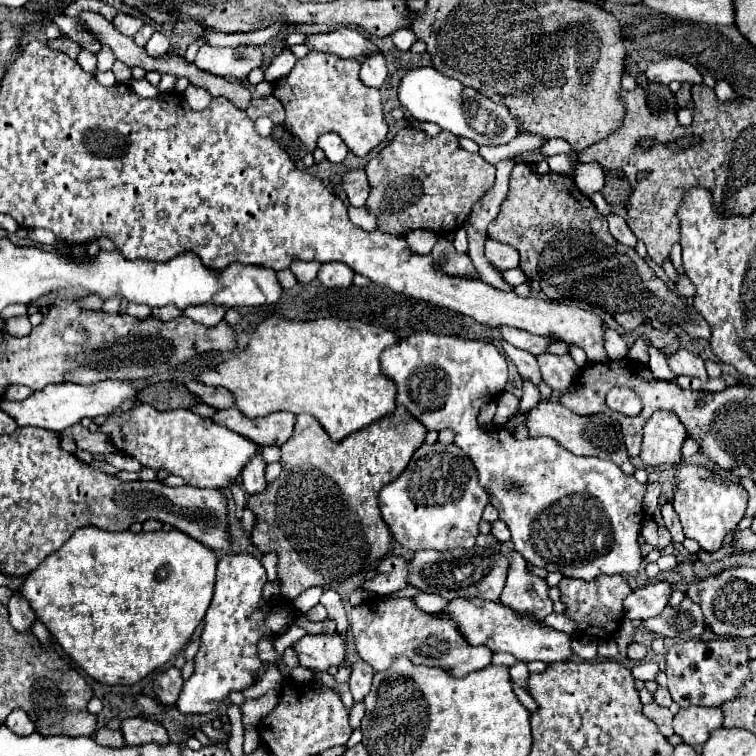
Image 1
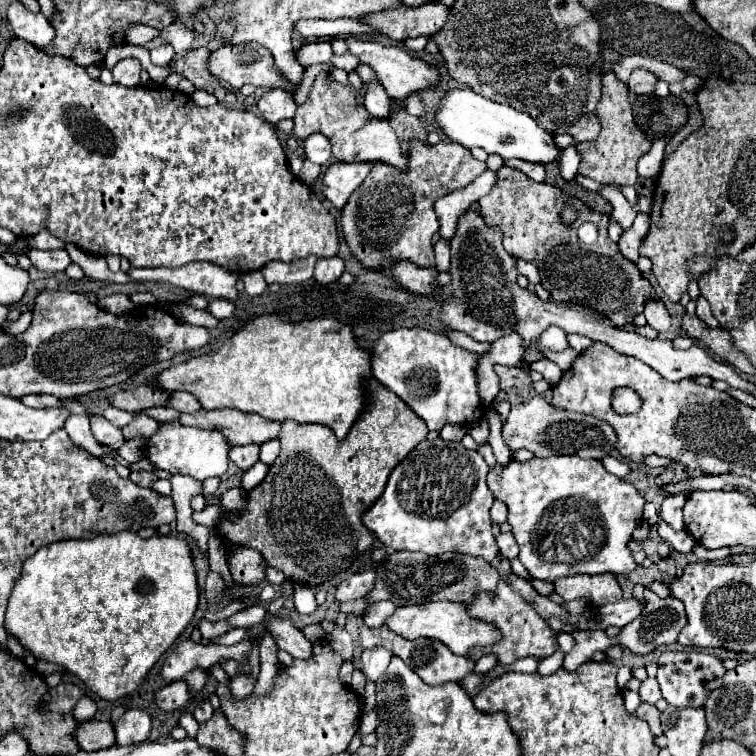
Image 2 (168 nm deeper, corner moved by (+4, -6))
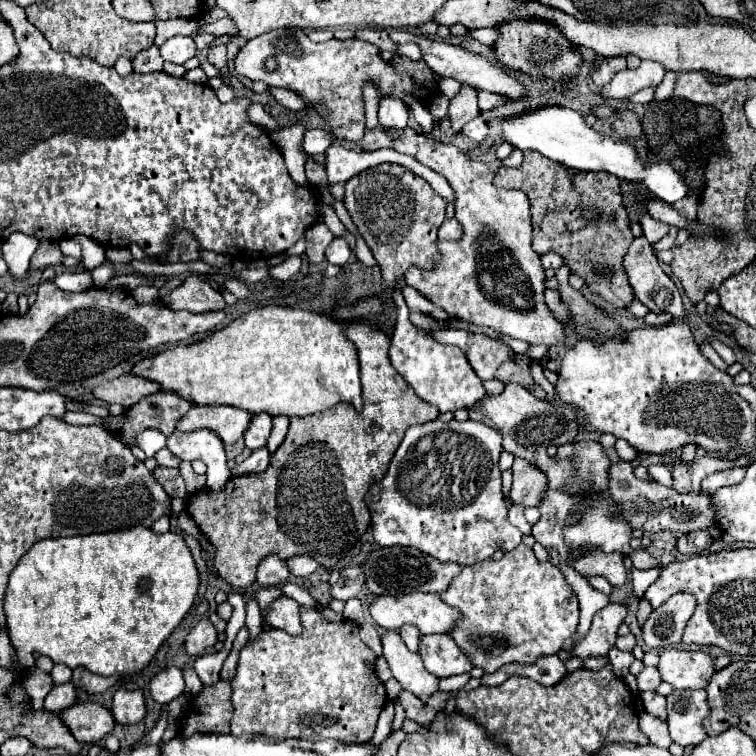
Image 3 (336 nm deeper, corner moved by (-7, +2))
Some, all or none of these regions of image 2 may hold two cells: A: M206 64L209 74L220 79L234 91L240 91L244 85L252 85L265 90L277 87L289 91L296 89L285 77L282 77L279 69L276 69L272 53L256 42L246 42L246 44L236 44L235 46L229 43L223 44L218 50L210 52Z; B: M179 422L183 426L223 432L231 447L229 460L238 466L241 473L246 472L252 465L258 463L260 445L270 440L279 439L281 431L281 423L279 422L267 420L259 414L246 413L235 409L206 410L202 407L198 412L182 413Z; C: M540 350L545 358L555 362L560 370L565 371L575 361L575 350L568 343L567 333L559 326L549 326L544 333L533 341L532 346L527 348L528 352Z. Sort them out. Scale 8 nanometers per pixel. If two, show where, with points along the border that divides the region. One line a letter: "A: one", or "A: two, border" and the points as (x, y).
A: one
B: two, border (259, 446), (256, 443), (246, 443), (231, 447)
C: two, border (570, 349), (554, 351), (542, 348), (540, 350)

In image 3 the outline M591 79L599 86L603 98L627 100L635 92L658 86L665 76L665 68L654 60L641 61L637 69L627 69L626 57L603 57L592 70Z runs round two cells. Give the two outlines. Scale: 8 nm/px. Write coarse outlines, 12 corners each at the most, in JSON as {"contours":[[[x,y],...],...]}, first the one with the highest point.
{"contours":[[[603,57],[591,79],[602,88],[627,69],[626,57]],[[644,60],[615,74],[599,88],[605,99],[627,100],[658,86],[661,64]]]}

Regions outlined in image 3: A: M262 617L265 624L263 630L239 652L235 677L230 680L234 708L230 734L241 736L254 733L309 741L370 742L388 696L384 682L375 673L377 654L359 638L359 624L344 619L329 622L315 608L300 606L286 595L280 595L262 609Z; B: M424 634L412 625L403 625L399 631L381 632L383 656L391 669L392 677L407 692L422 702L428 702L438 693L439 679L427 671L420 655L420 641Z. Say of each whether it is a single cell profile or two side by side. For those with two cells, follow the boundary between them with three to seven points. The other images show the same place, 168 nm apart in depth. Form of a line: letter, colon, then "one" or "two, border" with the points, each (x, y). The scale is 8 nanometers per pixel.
A: two, border (300, 606), (299, 618), (302, 626), (300, 633), (293, 635), (283, 629), (265, 626)
B: two, border (399, 631), (398, 633), (404, 644), (412, 651), (419, 653)

